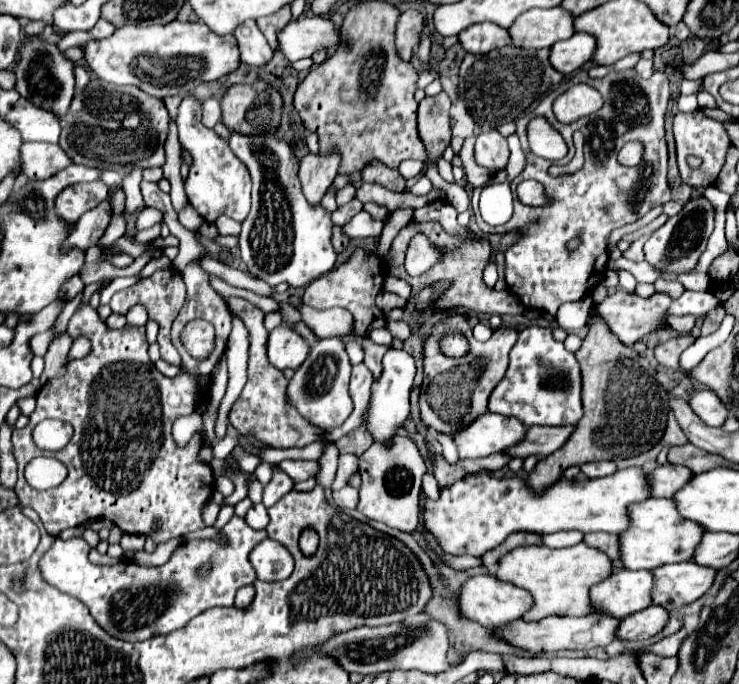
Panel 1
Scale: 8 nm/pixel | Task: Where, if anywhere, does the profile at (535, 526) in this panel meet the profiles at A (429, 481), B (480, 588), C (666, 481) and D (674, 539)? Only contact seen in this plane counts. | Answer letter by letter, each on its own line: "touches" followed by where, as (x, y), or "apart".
A: touches (432, 498)
B: apart
C: touches (647, 483)
D: touches (627, 513)

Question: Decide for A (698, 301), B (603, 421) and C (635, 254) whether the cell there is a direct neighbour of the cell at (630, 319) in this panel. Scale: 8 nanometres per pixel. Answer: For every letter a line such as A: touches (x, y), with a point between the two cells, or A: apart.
A: touches (667, 309)
B: touches (610, 331)
C: apart

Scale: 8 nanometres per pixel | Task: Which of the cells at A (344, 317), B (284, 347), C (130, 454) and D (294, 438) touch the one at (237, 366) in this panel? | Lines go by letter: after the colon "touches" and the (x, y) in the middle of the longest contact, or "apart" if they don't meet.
A: apart
B: apart
C: touches (229, 335)
D: touches (247, 364)

